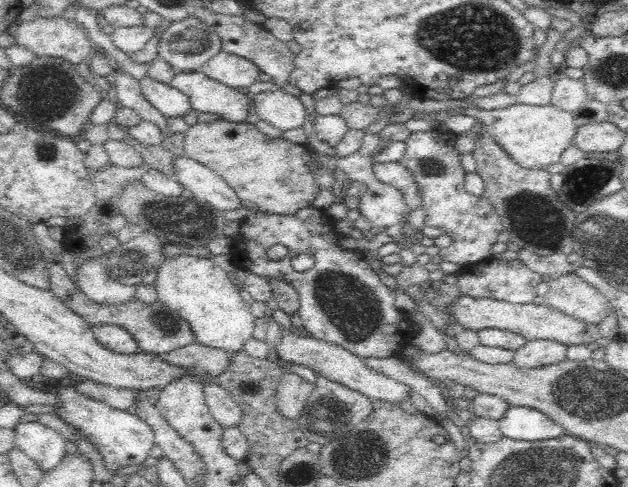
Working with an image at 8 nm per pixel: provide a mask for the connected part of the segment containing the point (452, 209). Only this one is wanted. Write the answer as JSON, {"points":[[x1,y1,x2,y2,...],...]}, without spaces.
{"points":[[448,129,430,130,427,132,411,133,407,142,407,150,399,162,407,168,408,172,414,177,418,187,418,194,421,198,421,206,425,210,426,221,425,226,433,226,433,228,441,228,445,230,445,234,450,236,452,243,450,247,440,250,442,260,458,264,462,268,477,264,482,260,492,258,491,247,499,233,503,231,502,220,500,214,495,207,484,197,473,196,465,189,466,174,463,165,461,165,461,154,455,148,455,141,458,138,457,133,452,133]]}

